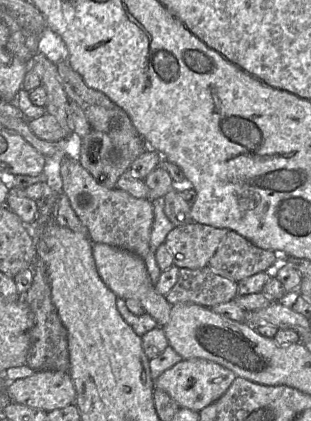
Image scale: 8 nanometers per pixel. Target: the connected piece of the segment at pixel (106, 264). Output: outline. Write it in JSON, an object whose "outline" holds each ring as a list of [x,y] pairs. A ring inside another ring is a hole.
{"outline":[[[94,243],[92,246],[97,271],[106,286],[119,298],[137,300],[145,312],[156,320],[157,327],[166,325],[170,320],[172,305],[164,295],[157,293],[151,282],[145,259],[133,252],[105,243]]]}

